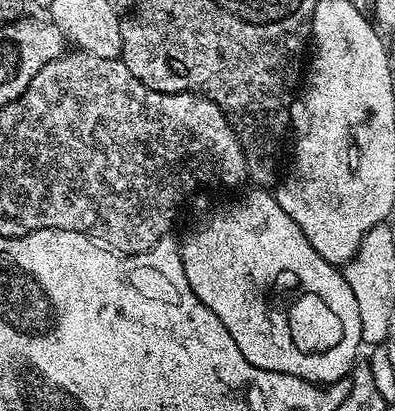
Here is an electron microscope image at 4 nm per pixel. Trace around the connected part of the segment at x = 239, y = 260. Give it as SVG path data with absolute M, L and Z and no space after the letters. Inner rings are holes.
M250 189L243 199L216 208L203 221L202 227L196 228L186 240L184 238L181 240L180 250L184 265L184 277L188 277L188 285L192 289L192 293L196 293L196 297L204 305L208 305L208 309L212 309L212 313L216 313L216 317L220 317L224 329L228 329L228 333L232 333L232 341L236 341L236 349L240 349L240 353L244 353L244 357L249 363L260 369L288 373L319 385L334 383L351 374L352 368L359 358L359 356L357 357L358 347L363 346L360 311L357 309L354 287L335 264L324 261L324 257L320 257L320 253L316 253L316 249L312 249L312 245L308 241L308 237L304 237L300 225L296 225L296 221L292 221L292 217L288 217L288 213L284 213L284 209L280 209L277 198L269 190Z

